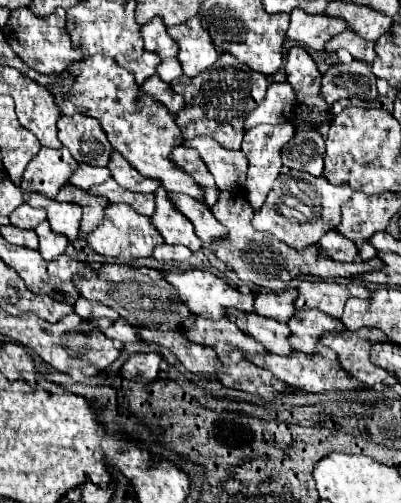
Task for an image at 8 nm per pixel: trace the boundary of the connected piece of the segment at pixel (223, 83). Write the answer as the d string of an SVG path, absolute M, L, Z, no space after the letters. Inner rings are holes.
M224 52L216 60L214 68L208 68L194 78L180 76L178 80L172 80L172 88L186 100L186 108L176 116L178 128L182 130L182 136L186 140L206 134L212 136L224 148L238 150L244 134L244 118L246 114L250 114L250 110L258 106L258 96L266 94L268 76L250 70L248 64L238 62L234 56Z

